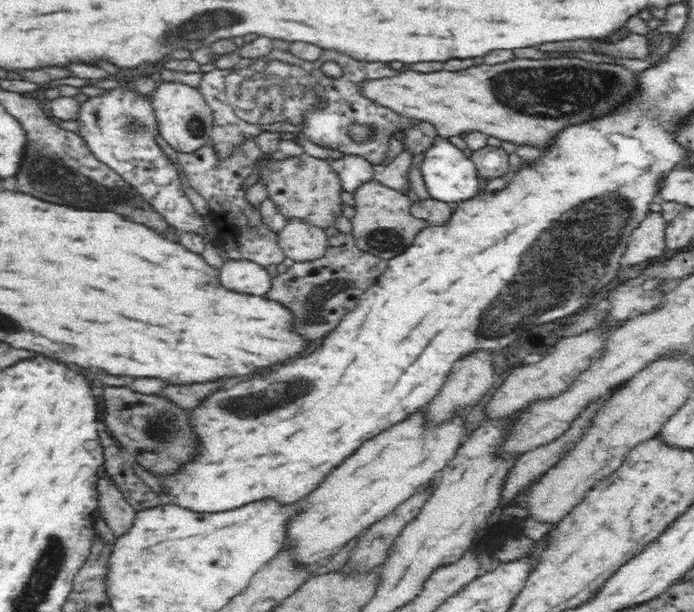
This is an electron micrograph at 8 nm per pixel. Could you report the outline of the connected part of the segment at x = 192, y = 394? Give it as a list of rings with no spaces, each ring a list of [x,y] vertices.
[[[232,378],[228,382],[216,382],[216,386],[212,386],[212,382],[204,386],[164,386],[162,390],[159,390],[158,395],[182,410],[191,410],[198,406],[198,402],[204,396],[222,388],[228,390],[228,386],[234,386],[234,384],[238,384],[238,378]]]

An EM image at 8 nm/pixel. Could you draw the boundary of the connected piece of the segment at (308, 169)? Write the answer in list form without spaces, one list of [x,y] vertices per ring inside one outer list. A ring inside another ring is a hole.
[[[306,153],[285,160],[260,158],[261,180],[268,197],[276,201],[280,213],[285,217],[300,217],[313,225],[328,228],[334,226],[334,218],[341,215],[340,194],[343,191],[339,176],[324,159],[315,158]]]

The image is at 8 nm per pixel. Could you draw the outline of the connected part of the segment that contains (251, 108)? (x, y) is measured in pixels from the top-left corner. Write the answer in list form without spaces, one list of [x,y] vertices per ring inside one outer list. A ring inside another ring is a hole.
[[[277,49],[259,60],[241,60],[232,70],[218,67],[201,73],[198,87],[215,115],[209,140],[215,142],[219,154],[228,155],[239,142],[256,137],[262,131],[300,130],[318,145],[340,150],[344,154],[359,154],[373,165],[390,161],[386,156],[388,140],[404,118],[368,100],[360,93],[356,82],[394,76],[398,72],[390,70],[382,62],[358,62],[336,50],[324,50],[322,64],[326,60],[338,62],[344,68],[344,76],[338,80],[323,76],[316,62],[304,62],[302,58],[288,54],[288,50],[283,52]],[[356,123],[374,125],[376,138],[354,144],[347,130]]]

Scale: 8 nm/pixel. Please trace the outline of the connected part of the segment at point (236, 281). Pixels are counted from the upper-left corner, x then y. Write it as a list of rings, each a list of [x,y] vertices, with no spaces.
[[[250,259],[225,260],[219,271],[222,284],[230,290],[265,295],[272,288],[270,272]]]

